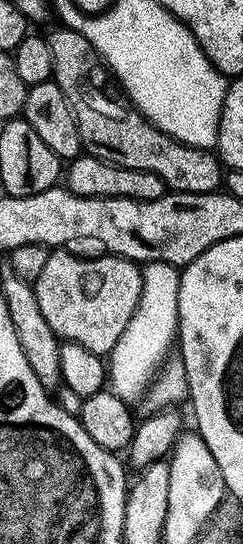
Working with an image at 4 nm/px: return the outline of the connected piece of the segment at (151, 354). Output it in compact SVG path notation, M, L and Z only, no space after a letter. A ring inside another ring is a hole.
M148 262L141 267L142 291L140 300L136 304L136 312L132 312L132 320L128 320L128 328L116 340L113 350L108 355L108 386L116 396L120 396L125 402L134 404L143 397L147 387L154 382L156 375L162 370L167 361L170 346L175 345L178 337L178 293L180 292L180 280L182 275L179 267L167 262Z

